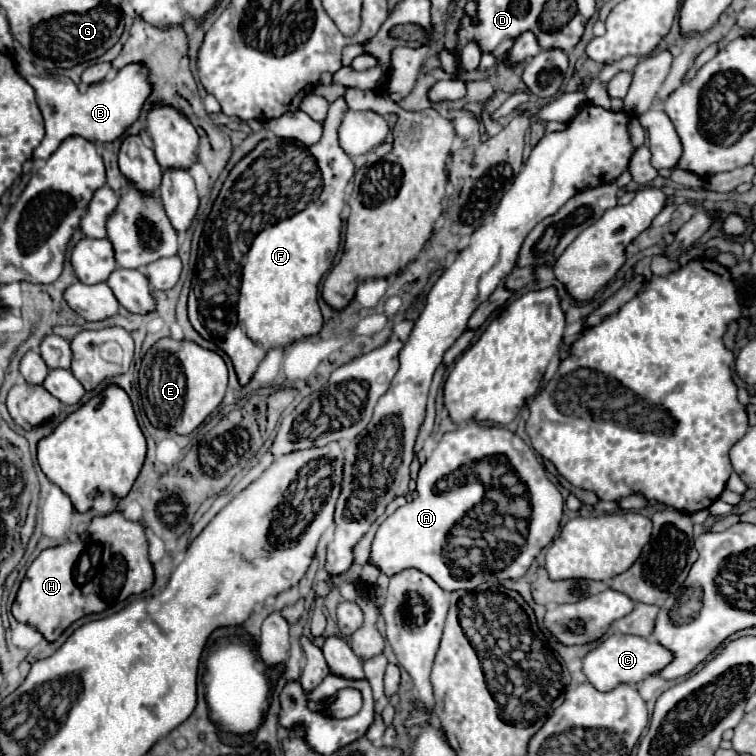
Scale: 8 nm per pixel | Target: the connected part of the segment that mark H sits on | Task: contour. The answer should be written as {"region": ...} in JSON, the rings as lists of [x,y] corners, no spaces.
{"region":[[[121,512],[91,518],[87,538],[63,542],[43,550],[29,566],[17,598],[13,616],[37,628],[47,640],[57,640],[59,634],[75,620],[103,612],[115,602],[127,600],[131,594],[141,594],[153,584],[153,566],[147,558],[147,538],[141,522],[127,520]]]}

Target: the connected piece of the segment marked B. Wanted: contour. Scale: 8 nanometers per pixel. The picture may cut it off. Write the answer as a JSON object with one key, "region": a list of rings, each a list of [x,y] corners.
{"region":[[[17,62],[15,66],[17,72],[35,88],[39,108],[45,118],[45,138],[33,152],[35,160],[49,158],[69,136],[83,136],[91,142],[111,142],[119,138],[127,130],[127,126],[131,126],[139,118],[141,106],[151,92],[151,86],[147,86],[147,78],[143,78],[143,70],[135,70],[135,66],[125,66],[117,72],[115,78],[91,86],[85,94],[81,94],[67,76],[39,74],[35,66],[27,62]]]}

